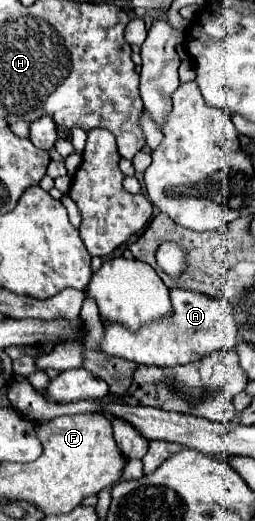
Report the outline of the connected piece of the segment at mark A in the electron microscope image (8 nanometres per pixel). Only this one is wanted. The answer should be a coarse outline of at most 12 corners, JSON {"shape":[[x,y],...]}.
{"shape":[[171,288],[139,332],[103,322],[97,350],[179,366],[237,344],[225,300]]}

